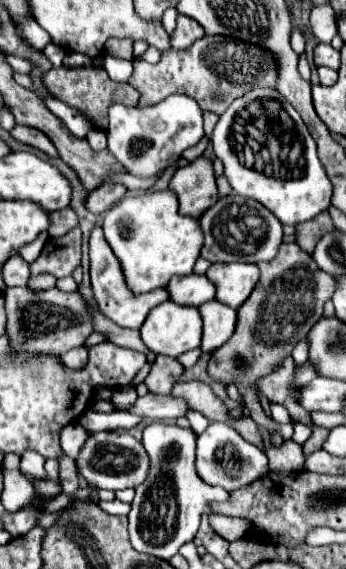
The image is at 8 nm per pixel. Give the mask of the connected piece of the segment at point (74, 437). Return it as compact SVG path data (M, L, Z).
M79 423L67 425L67 429L63 429L63 433L61 433L61 447L63 447L65 455L75 459L89 437L91 437L91 433L85 431Z

